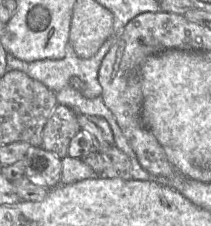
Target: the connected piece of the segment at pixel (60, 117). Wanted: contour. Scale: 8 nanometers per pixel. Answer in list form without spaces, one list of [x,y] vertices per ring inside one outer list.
[[[57,104],[42,131],[41,148],[65,158],[71,139],[81,130],[76,113]]]

